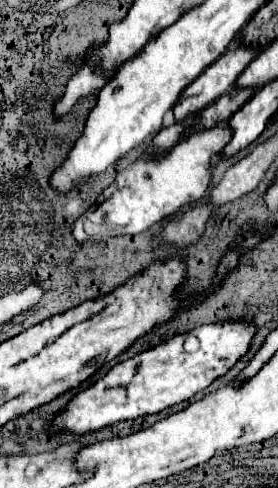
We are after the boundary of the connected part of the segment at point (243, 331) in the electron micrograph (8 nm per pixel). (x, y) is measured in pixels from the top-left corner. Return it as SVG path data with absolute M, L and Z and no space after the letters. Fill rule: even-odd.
M246 320L218 322L194 328L180 336L174 336L146 352L136 354L130 360L124 360L110 368L110 372L100 378L96 384L78 392L66 410L56 416L54 432L66 430L72 434L88 434L92 430L100 430L104 426L132 420L146 414L162 412L174 404L190 400L200 390L208 388L216 378L224 376L244 354L248 354L256 328ZM190 338L198 340L196 350L186 350L186 342Z

